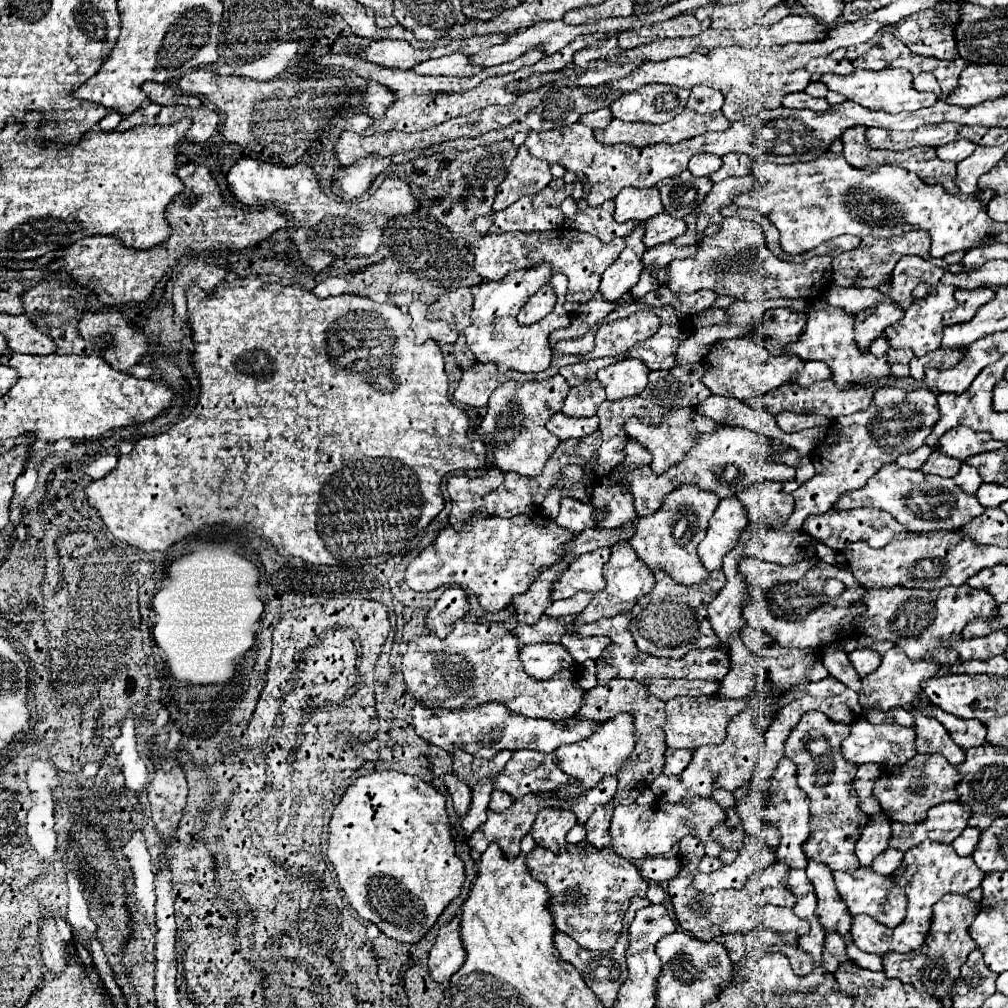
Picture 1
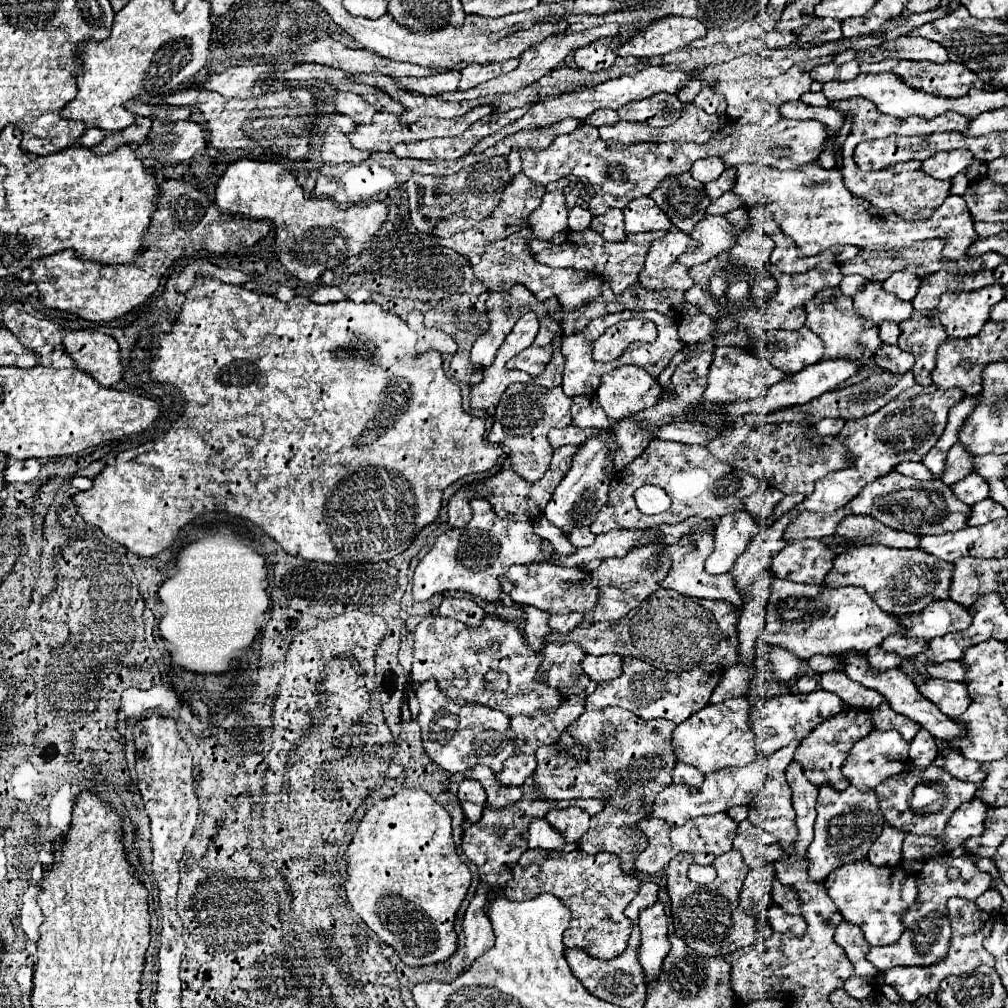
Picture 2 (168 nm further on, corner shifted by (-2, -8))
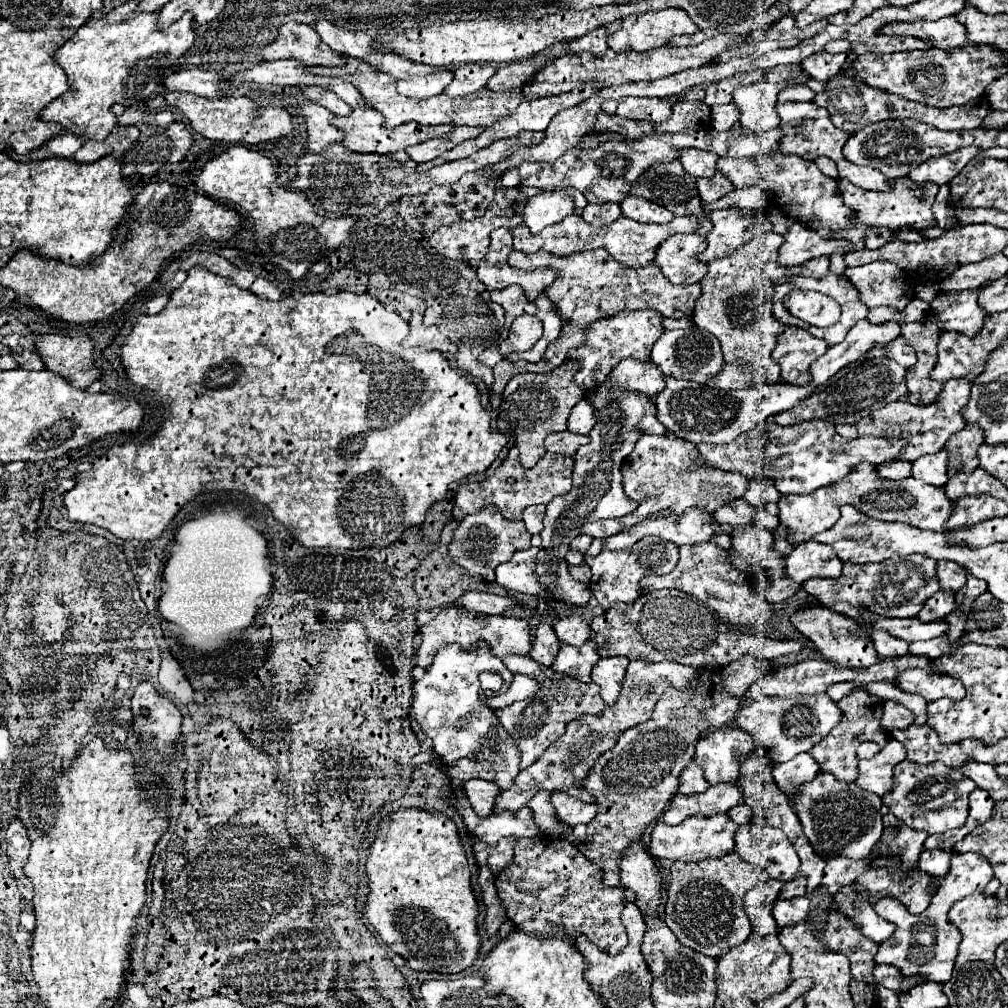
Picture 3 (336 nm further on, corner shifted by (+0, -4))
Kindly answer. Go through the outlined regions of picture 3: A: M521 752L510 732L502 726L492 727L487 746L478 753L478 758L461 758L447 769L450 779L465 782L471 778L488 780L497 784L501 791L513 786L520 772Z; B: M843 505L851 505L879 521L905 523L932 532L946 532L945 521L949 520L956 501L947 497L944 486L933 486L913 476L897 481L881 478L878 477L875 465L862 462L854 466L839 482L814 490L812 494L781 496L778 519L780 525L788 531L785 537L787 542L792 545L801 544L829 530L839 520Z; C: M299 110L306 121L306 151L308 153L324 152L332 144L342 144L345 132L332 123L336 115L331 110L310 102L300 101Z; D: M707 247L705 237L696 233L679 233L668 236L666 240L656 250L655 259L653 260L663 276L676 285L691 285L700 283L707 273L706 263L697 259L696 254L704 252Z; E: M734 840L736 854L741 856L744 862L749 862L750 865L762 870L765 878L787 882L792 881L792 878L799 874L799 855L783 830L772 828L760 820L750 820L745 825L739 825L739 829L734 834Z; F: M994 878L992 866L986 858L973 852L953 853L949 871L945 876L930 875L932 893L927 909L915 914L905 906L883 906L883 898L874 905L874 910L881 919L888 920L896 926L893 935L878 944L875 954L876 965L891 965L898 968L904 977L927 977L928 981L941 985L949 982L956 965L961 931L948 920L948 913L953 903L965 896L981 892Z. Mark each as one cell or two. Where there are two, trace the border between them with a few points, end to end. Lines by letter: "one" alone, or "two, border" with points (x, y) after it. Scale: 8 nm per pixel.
A: one
B: one
C: one
D: one
E: one
F: one

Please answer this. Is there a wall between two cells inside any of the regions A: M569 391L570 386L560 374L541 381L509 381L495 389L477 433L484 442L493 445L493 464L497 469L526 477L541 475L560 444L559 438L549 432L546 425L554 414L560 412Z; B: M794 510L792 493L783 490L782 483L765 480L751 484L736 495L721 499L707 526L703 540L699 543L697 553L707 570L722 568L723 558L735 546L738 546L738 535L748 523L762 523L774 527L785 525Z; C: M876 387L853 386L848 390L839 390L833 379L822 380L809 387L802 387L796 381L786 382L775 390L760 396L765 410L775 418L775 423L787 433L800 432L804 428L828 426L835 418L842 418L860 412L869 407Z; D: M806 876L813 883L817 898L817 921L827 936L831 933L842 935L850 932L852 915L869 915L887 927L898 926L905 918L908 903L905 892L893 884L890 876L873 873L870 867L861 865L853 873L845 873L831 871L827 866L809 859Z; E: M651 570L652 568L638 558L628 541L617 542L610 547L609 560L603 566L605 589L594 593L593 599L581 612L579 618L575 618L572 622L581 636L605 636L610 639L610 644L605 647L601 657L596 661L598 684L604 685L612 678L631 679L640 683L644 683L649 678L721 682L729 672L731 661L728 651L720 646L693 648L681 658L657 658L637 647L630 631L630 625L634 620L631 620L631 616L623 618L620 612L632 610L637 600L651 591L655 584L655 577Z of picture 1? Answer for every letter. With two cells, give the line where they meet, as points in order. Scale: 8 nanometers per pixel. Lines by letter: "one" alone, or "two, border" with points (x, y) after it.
A: one
B: two, border (736, 495), (735, 497), (744, 508), (745, 517), (748, 522)
C: two, border (773, 416), (787, 410), (800, 414), (817, 414), (830, 420)
D: two, border (832, 871), (836, 892), (851, 915)
E: two, border (619, 614), (600, 617), (592, 622), (583, 622), (578, 618)

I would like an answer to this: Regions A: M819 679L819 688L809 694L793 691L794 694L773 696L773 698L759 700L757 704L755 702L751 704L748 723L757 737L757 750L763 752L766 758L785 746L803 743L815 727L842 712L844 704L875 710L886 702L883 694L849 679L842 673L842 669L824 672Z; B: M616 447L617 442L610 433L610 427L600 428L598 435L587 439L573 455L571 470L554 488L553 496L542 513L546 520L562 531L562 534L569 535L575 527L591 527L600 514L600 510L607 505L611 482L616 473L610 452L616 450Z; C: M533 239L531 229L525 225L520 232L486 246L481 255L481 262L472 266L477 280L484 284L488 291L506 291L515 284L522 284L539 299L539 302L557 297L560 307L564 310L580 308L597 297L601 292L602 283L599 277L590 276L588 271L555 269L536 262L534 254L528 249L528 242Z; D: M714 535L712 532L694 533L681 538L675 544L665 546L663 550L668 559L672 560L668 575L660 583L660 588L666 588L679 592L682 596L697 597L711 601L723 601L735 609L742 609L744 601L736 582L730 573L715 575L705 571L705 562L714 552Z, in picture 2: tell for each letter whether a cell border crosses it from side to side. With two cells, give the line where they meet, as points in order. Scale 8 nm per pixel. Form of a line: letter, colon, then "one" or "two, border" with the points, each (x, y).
A: two, border (819, 688), (834, 693), (844, 703)
B: one
C: one
D: one

